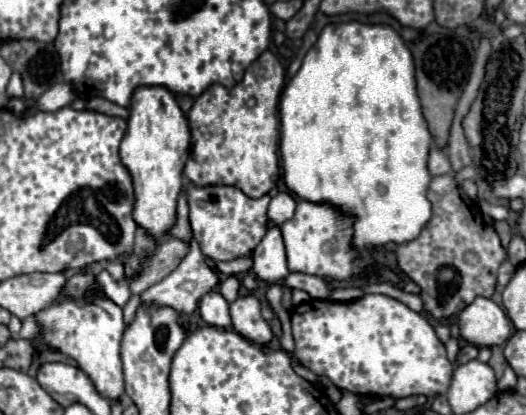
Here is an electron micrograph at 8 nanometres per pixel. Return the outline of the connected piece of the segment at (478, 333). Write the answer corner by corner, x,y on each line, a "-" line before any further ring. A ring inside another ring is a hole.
476,298
458,316
460,336
478,348
504,344
510,338
510,320
506,312
490,298

